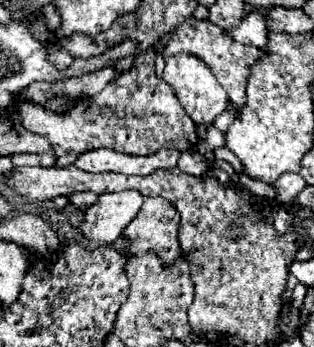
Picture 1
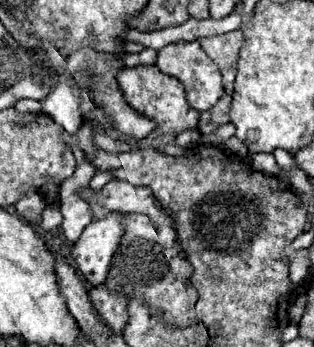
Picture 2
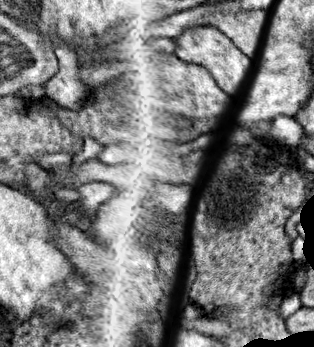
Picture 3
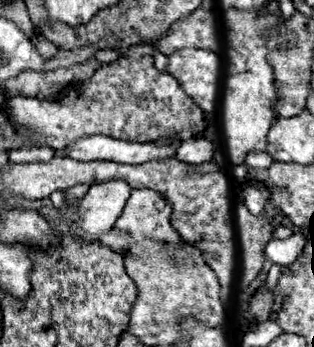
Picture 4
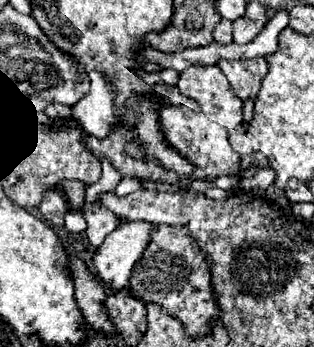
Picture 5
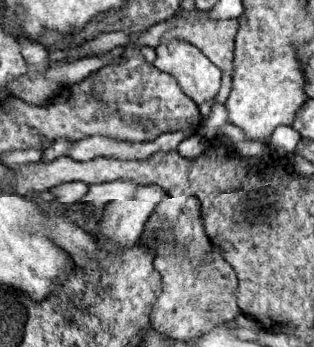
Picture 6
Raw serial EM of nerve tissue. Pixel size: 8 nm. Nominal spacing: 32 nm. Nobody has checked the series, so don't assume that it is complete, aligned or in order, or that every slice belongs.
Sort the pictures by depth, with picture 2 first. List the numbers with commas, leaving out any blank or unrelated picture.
2, 5, 3, 6, 1, 4

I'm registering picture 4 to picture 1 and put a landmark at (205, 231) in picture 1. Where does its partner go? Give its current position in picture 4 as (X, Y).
(206, 219)

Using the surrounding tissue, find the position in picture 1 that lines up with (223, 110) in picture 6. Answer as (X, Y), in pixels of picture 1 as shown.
(223, 135)

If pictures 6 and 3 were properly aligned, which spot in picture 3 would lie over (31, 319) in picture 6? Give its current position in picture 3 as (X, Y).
(18, 337)

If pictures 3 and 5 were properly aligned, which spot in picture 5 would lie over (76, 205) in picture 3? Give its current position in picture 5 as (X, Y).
(85, 235)

